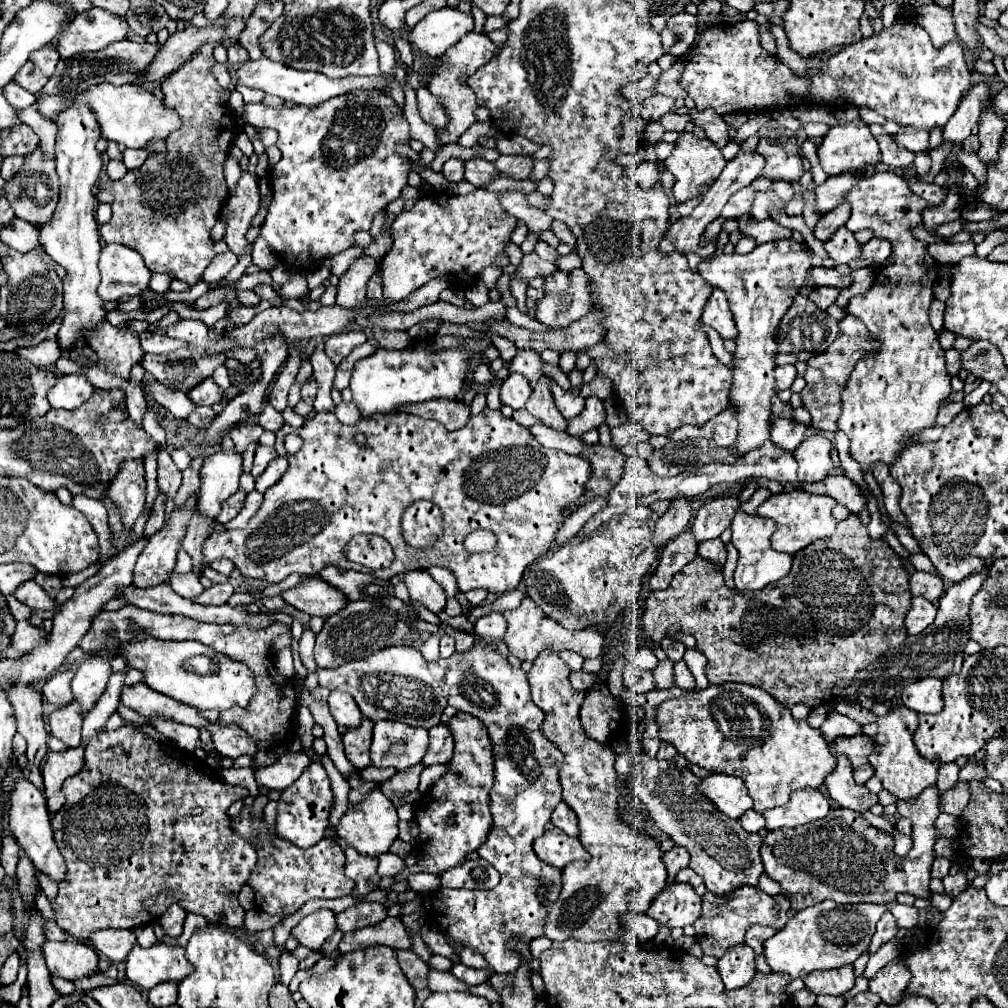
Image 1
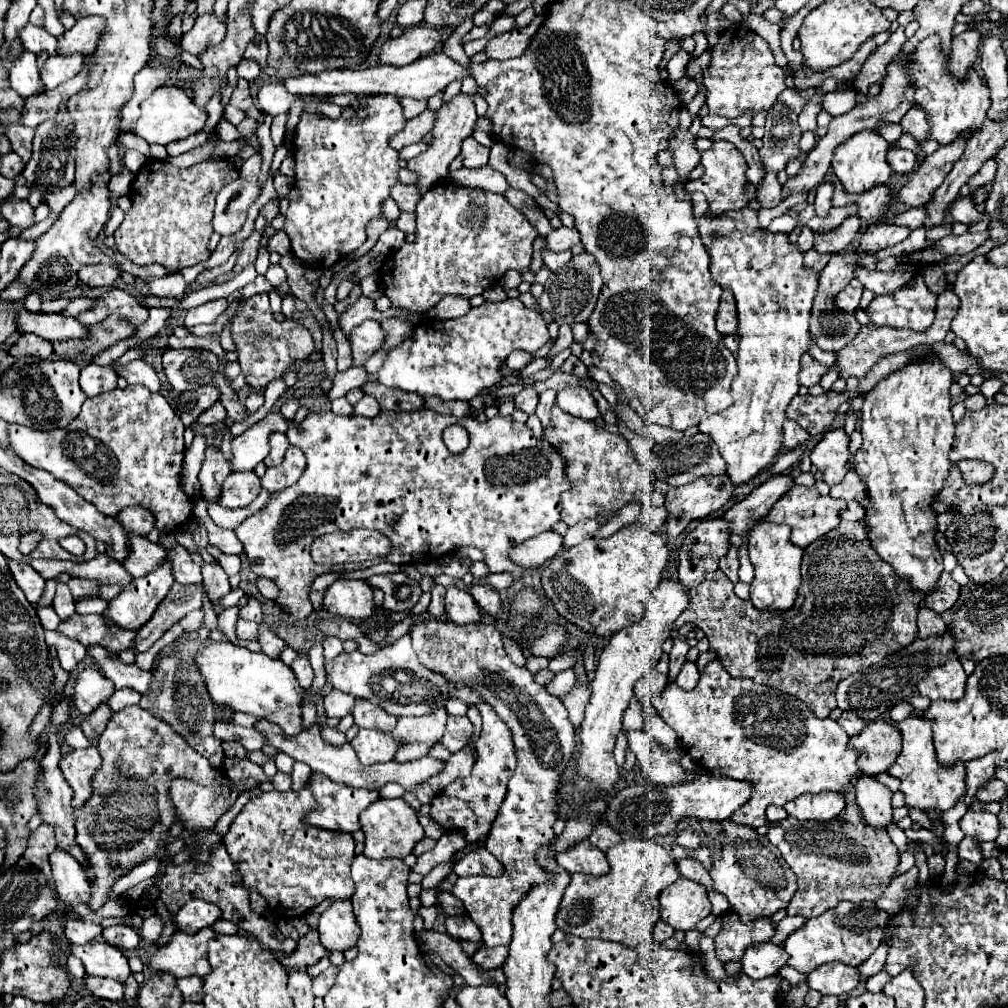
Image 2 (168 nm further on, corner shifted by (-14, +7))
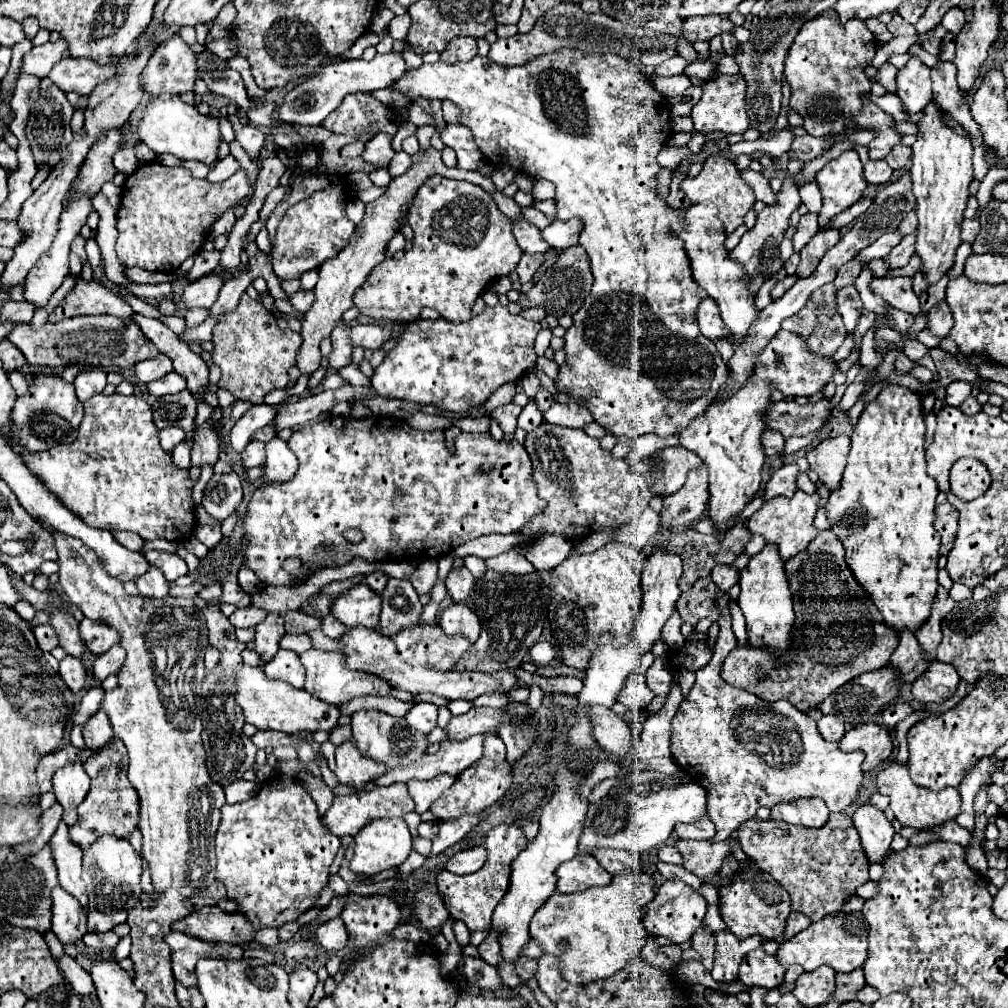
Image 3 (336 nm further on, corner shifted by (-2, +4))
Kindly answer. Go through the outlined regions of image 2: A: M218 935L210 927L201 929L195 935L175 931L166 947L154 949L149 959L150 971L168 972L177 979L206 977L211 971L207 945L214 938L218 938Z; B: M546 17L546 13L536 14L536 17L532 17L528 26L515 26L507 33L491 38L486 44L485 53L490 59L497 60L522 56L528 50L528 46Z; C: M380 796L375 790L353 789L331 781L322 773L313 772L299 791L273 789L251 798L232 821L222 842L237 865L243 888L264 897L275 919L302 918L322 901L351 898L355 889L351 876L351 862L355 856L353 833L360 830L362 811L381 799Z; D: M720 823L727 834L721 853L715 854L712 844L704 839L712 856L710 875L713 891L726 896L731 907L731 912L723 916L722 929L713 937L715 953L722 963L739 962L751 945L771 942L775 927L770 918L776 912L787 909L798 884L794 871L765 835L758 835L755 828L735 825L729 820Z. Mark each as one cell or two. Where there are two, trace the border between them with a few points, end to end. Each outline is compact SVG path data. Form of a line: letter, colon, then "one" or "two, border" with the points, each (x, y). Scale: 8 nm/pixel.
A: one
B: one
C: two, border (305, 785), (317, 805), (306, 818), (318, 827), (334, 831), (346, 831), (352, 834)
D: two, border (731, 912), (743, 922), (763, 917), (769, 918)

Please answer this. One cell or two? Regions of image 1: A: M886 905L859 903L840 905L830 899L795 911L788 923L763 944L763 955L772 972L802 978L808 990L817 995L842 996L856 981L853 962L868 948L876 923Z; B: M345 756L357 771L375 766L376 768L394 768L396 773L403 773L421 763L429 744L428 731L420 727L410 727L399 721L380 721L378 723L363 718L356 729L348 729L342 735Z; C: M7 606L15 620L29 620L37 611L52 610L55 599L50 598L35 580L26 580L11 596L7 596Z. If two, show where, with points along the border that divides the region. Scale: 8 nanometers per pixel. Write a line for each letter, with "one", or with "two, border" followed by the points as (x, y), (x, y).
A: two, border (851, 964), (844, 963), (838, 967), (812, 970), (803, 979)
B: two, border (375, 723), (370, 736), (368, 751), (371, 764)
C: two, border (13, 594), (23, 603), (34, 612)

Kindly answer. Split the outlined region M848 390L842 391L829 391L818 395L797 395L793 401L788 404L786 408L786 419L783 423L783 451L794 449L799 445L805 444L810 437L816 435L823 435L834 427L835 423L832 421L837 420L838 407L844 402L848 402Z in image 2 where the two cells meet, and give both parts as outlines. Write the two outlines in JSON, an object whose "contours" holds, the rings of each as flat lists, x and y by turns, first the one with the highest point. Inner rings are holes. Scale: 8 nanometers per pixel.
{"contours":[[[830,390,829,392,818,395,817,397,809,394,797,395,793,398,793,401,788,404,788,408,786,408,786,417,795,421,795,423,798,423,803,429,806,429,811,437,823,435,834,427,835,423,832,424,832,421,838,419,836,410,838,410,838,407,840,407,842,403,846,401,848,402,848,393,848,390,842,391,841,393]],[[788,418,785,419,783,423,783,451,794,449,803,443,805,444,810,437,806,429,800,427,798,423]]]}

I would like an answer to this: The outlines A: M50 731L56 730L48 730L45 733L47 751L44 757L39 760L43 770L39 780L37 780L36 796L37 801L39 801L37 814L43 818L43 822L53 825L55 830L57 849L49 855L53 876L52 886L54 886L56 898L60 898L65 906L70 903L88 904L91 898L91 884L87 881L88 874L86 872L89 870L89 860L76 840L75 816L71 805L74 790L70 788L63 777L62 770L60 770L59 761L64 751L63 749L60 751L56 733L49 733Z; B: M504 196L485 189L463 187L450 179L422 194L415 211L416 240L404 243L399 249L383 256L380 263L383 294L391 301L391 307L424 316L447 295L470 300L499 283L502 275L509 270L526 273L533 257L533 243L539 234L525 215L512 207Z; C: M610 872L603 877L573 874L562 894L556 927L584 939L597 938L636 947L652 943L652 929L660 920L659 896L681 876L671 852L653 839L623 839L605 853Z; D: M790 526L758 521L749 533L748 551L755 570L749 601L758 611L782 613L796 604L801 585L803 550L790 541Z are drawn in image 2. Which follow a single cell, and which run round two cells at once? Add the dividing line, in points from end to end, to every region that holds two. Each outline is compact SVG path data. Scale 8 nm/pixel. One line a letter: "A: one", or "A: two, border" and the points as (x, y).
A: two, border (57, 848), (61, 847), (66, 850), (85, 871)
B: one
C: one
D: one

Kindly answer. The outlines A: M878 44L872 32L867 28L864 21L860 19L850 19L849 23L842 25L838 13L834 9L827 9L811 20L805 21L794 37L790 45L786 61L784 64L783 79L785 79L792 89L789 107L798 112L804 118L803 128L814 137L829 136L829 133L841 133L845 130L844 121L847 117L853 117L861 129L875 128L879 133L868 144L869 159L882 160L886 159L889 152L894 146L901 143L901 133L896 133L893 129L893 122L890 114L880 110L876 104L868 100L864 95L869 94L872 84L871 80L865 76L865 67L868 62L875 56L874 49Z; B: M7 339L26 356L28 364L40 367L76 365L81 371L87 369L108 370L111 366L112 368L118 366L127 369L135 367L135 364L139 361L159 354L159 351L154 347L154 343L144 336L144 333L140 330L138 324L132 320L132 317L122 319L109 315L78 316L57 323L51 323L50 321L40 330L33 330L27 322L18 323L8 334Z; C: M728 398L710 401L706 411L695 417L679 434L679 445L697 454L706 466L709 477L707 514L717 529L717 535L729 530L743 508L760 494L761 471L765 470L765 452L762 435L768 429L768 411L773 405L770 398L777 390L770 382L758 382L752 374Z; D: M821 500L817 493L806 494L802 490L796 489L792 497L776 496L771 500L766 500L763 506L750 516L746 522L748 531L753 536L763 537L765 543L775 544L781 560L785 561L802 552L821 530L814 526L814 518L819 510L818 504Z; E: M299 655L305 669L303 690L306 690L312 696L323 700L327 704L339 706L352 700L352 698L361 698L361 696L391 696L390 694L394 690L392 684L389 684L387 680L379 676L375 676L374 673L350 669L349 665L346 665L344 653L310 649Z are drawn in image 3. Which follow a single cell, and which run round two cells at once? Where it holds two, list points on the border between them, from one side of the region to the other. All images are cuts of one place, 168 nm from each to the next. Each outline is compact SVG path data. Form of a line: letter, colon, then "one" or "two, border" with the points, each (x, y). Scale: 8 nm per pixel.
A: one
B: one
C: one
D: one
E: one

